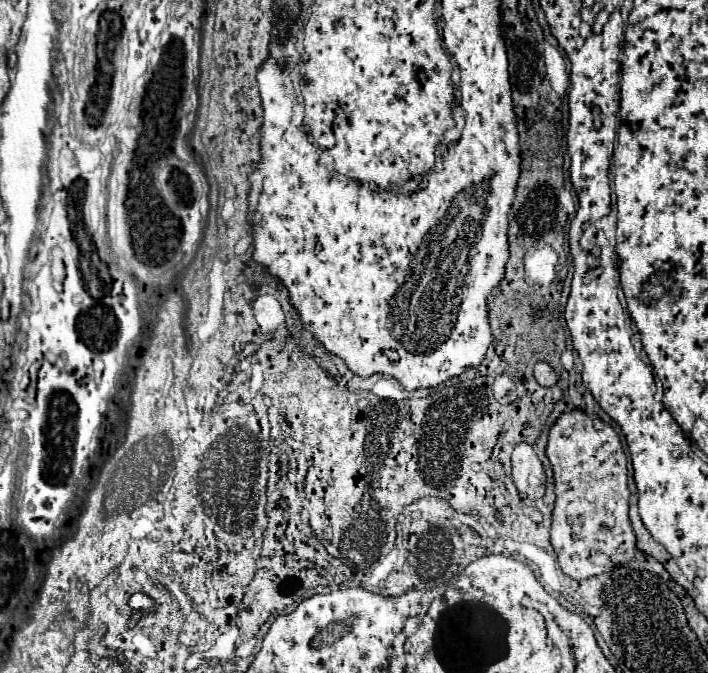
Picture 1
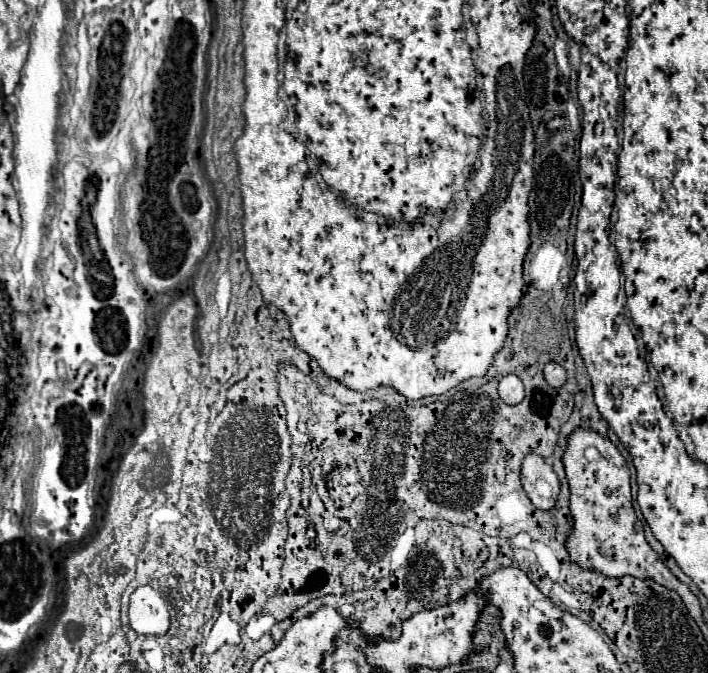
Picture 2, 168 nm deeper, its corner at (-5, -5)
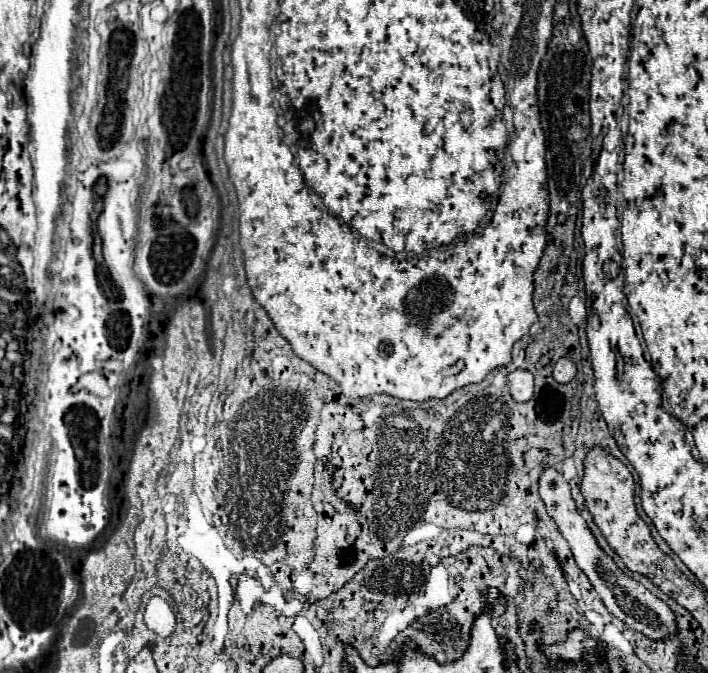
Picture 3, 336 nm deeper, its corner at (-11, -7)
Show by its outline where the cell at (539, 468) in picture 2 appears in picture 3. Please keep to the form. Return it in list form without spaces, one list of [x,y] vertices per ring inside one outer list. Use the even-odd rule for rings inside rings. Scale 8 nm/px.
[[[547,467],[539,479],[539,493],[541,493],[541,499],[545,501],[549,517],[557,523],[561,535],[569,543],[569,549],[573,553],[577,567],[589,577],[593,589],[597,591],[597,595],[605,603],[607,611],[611,615],[615,615],[617,619],[621,619],[629,629],[635,629],[653,641],[667,641],[669,637],[675,637],[679,631],[677,631],[675,615],[669,609],[669,605],[665,601],[657,599],[639,581],[635,581],[633,577],[619,571],[615,561],[599,547],[595,535],[587,527],[585,519],[581,517],[581,513],[579,513],[579,509],[571,497],[571,489],[569,489],[569,483],[565,481],[565,477],[559,471]]]

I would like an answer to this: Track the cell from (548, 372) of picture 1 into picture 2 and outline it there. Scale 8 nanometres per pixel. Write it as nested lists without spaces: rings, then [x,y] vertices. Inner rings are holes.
[[[547,363],[545,369],[543,369],[543,373],[545,373],[545,381],[551,387],[561,387],[565,383],[565,379],[567,379],[565,369],[561,365],[557,365],[557,363]]]

